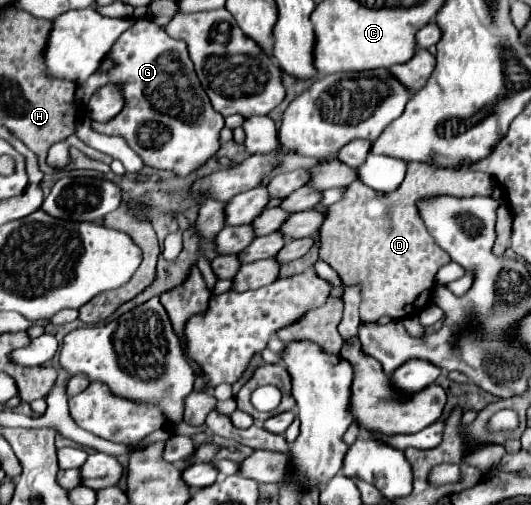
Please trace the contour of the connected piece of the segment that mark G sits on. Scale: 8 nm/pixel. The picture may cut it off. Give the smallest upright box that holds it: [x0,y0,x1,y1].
[75,19,225,177]

